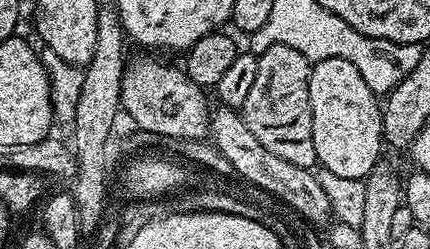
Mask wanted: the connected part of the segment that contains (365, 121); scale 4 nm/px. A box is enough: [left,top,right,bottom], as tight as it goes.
[310,57,383,179]

